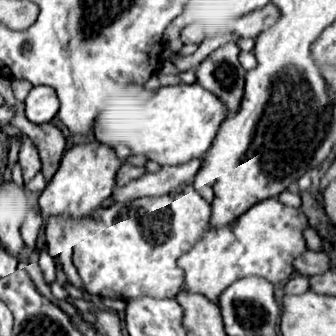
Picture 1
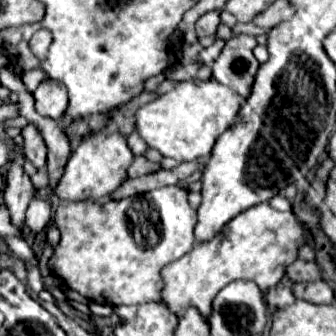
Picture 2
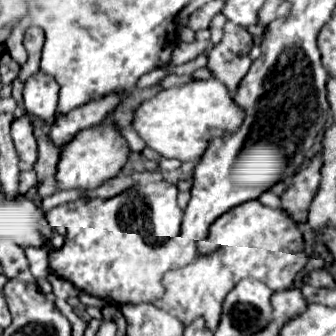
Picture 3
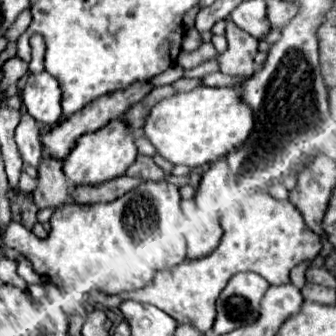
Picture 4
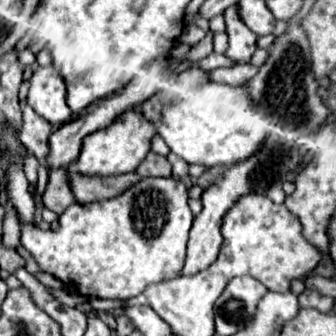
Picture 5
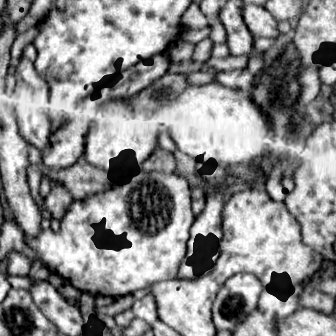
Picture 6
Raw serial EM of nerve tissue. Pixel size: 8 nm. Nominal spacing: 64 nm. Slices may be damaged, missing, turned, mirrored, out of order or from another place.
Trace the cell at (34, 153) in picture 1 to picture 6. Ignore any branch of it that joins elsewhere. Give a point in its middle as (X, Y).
(35, 130)

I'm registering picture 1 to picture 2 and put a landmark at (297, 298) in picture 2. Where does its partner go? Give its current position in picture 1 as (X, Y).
(307, 293)

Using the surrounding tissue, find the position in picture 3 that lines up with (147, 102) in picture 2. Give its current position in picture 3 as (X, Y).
(138, 100)

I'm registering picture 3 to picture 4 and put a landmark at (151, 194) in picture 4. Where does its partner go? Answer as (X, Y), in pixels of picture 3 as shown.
(147, 189)

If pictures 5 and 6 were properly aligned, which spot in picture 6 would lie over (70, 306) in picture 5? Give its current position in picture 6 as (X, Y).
(71, 305)

